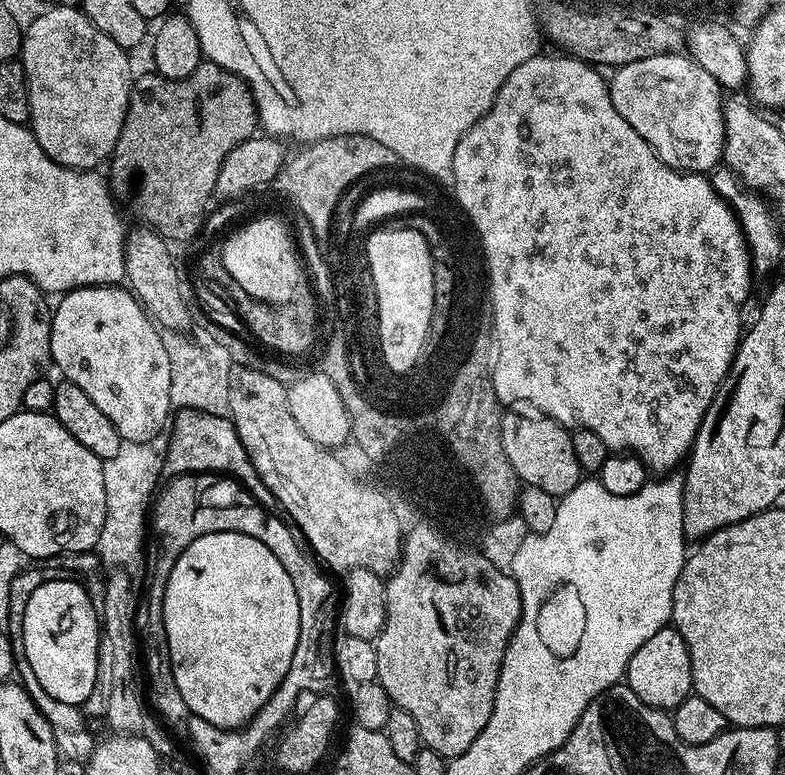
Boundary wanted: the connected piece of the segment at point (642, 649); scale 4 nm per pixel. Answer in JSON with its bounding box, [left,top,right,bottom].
[626,627,693,710]

